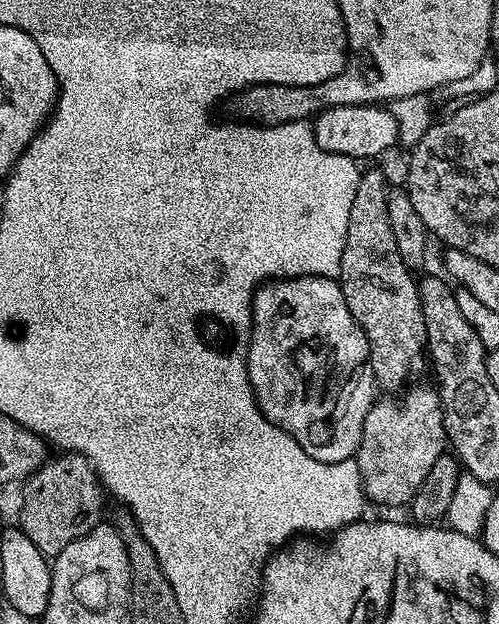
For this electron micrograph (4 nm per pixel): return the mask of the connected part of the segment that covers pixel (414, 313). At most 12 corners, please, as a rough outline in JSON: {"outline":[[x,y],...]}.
{"outline":[[360,174],[339,284],[367,369],[401,391],[426,352],[418,282]]}

